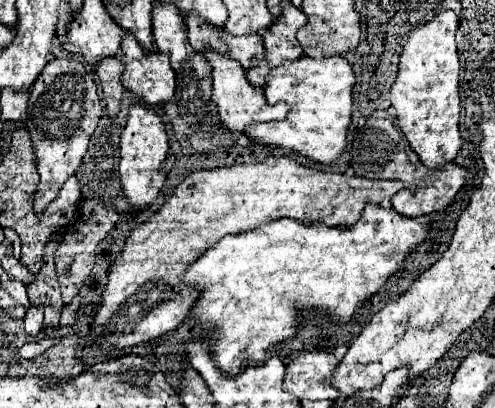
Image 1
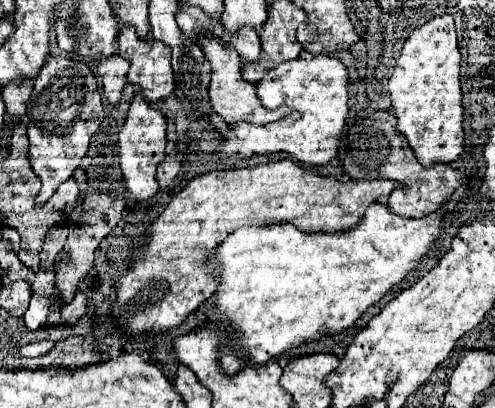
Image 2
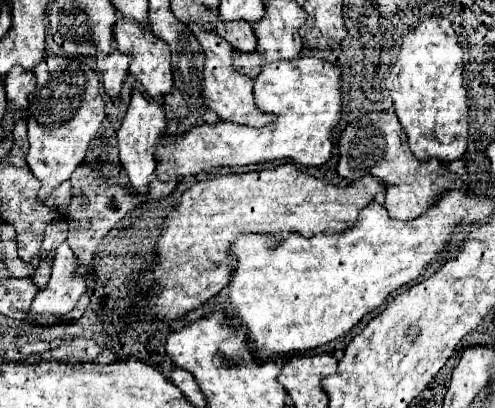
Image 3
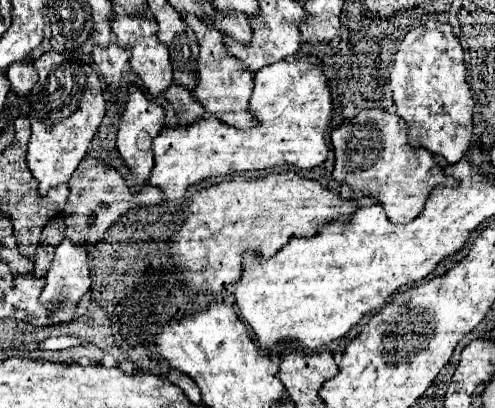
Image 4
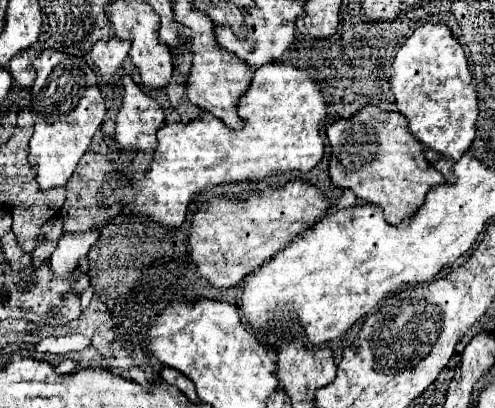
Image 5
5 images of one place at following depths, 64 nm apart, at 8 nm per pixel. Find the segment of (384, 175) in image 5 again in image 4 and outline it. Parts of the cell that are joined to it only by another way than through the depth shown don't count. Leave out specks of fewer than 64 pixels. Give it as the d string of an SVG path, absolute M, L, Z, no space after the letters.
M364 110L354 120L332 130L332 146L336 152L334 178L346 182L354 194L376 194L386 216L396 224L414 220L422 212L430 192L448 182L448 176L430 152L410 148L406 132L408 126L398 114L382 110Z

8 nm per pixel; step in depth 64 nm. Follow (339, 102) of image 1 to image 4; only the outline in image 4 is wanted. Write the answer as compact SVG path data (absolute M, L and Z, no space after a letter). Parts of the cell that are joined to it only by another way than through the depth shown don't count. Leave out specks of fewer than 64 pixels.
M284 58L268 64L254 76L254 92L250 110L260 120L260 126L238 130L214 118L200 120L184 130L162 130L152 144L154 170L148 184L164 190L168 212L176 212L182 204L184 190L204 178L224 176L234 172L264 170L272 166L296 166L310 170L328 158L328 132L334 114L334 100L326 74L316 64Z

